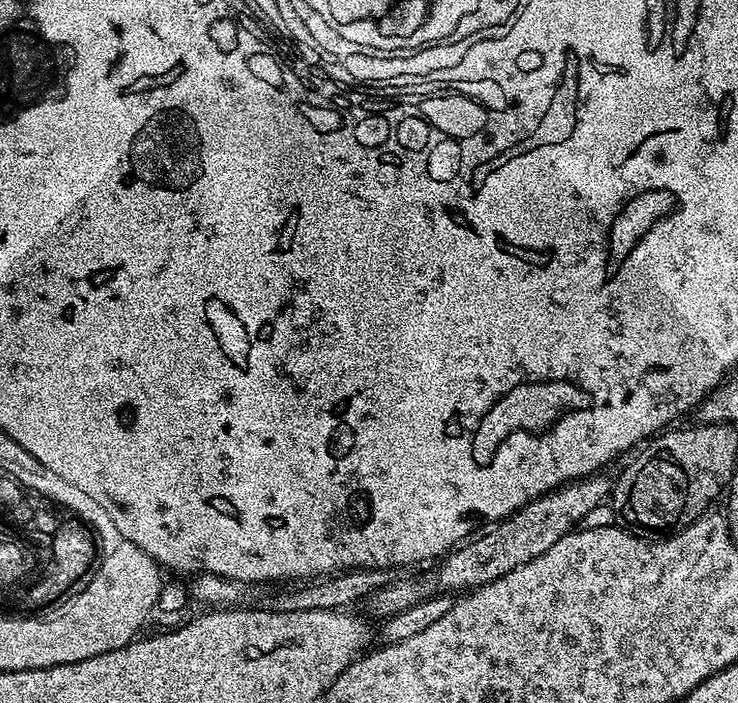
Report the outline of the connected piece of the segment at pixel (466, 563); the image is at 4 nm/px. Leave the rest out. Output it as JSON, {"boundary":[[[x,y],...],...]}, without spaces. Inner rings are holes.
{"boundary":[[[593,474],[555,488],[553,492],[547,492],[537,500],[531,500],[505,520],[491,525],[485,531],[488,532],[485,536],[477,535],[453,548],[443,557],[444,565],[441,568],[424,572],[417,580],[392,578],[388,584],[382,585],[362,600],[362,606],[365,608],[363,611],[369,617],[377,616],[377,621],[383,622],[394,614],[402,614],[402,610],[410,610],[410,606],[431,596],[467,594],[510,574],[510,570],[518,570],[518,566],[526,566],[526,562],[546,554],[546,550],[550,550],[550,546],[554,546],[558,538],[583,525],[587,521],[584,519],[603,500],[605,503],[609,499],[612,485],[613,481],[607,480],[604,474]]]}

